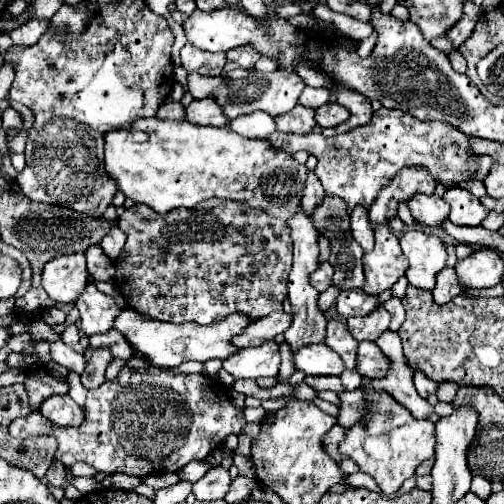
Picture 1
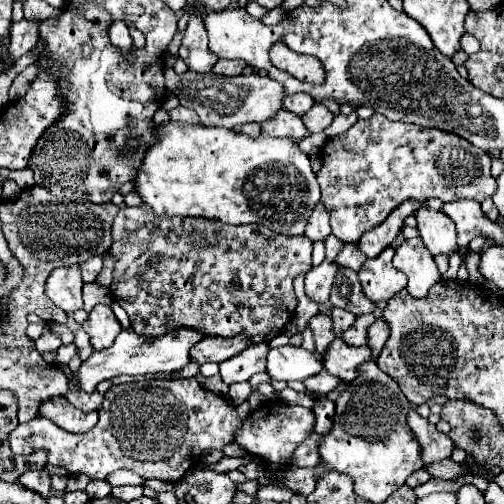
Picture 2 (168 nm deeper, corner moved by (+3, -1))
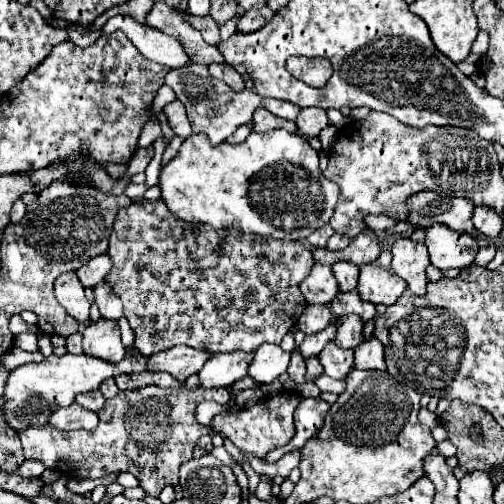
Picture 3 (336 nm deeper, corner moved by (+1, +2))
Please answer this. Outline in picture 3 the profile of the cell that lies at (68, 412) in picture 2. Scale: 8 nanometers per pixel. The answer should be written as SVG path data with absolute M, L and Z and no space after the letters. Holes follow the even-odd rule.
M72 403L66 409L58 409L50 415L50 425L60 431L74 431L74 429L94 429L98 425L98 415L94 411L84 409L78 403Z

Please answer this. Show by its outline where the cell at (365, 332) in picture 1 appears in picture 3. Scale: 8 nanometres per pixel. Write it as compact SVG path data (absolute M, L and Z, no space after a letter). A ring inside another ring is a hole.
M346 315L346 317L338 317L336 319L338 325L338 333L334 337L334 343L342 349L356 349L364 337L362 337L362 319L354 317L354 315Z

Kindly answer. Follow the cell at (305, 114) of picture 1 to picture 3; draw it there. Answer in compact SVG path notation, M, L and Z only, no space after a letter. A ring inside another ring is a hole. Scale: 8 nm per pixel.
M258 107L258 109L254 111L252 123L254 123L254 131L256 131L256 133L266 133L266 131L270 131L270 129L286 129L286 131L290 131L290 133L298 131L298 127L296 127L294 121L278 119L278 117L274 117L272 113L268 113L264 107Z

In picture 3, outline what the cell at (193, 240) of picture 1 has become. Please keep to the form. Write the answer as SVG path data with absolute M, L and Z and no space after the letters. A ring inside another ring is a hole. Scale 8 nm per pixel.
M144 199L120 209L108 245L108 255L114 267L108 273L106 283L124 303L124 317L134 329L134 347L138 353L148 357L176 345L188 345L212 353L254 353L254 349L258 349L262 343L280 345L282 337L296 327L298 317L308 305L298 285L308 277L314 259L310 249L300 247L296 241L260 237L258 243L254 239L256 237L250 241L236 231L216 231L210 229L210 225L198 225L194 231L192 227L174 219L162 199Z

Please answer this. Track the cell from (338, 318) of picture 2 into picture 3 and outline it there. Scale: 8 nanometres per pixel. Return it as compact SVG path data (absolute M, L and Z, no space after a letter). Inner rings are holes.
M330 323L330 325L328 325L324 331L320 331L320 333L306 335L306 339L298 345L298 351L300 351L302 359L306 361L308 357L316 357L316 355L326 347L326 343L334 339L334 335L336 335L336 325L334 325L334 323Z

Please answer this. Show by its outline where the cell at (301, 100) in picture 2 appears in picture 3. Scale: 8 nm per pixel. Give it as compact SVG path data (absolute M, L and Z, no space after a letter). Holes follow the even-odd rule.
M264 99L262 107L268 109L272 115L276 115L280 119L288 119L288 121L296 121L296 117L300 113L298 105L292 105L292 103L286 103L286 101L278 101L278 99Z

